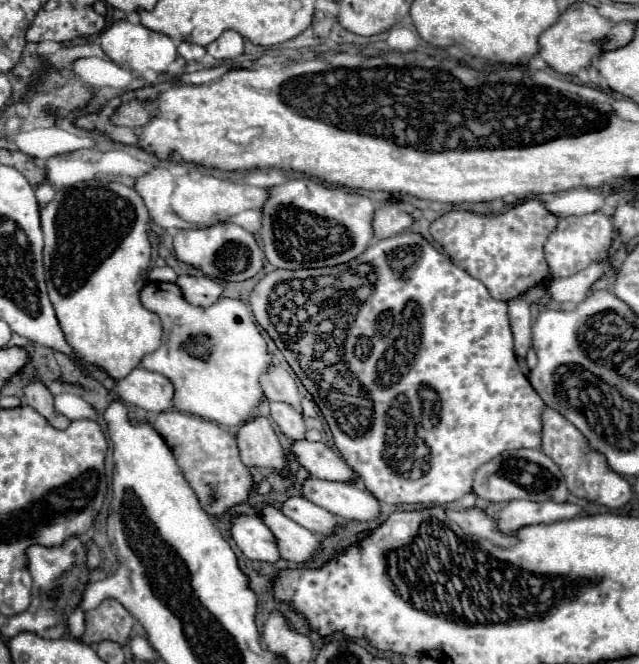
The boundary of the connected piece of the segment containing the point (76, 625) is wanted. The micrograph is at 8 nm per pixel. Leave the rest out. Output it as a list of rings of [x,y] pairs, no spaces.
[[[79,607],[69,615],[69,633],[75,639],[81,639],[81,633],[85,633],[85,615]]]

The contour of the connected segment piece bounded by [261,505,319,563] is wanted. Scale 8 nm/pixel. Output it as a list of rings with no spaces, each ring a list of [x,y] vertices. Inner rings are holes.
[[[265,505],[261,509],[261,519],[271,529],[277,541],[277,551],[281,553],[283,559],[293,561],[293,563],[303,563],[311,559],[315,551],[319,551],[317,535],[313,535],[309,529],[285,517],[279,509]]]

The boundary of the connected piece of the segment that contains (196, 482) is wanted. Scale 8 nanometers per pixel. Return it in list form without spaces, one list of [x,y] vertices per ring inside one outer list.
[[[177,411],[161,413],[153,423],[153,427],[171,447],[179,467],[185,473],[185,479],[191,483],[201,507],[207,513],[211,515],[225,513],[235,503],[247,499],[249,491],[253,489],[253,479],[249,469],[239,459],[235,437],[229,431],[225,431],[221,425],[213,421],[205,421],[195,415],[177,413]]]

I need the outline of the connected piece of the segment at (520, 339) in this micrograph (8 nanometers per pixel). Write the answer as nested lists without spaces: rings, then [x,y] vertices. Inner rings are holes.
[[[513,299],[507,305],[509,305],[509,319],[515,337],[515,353],[517,357],[523,359],[527,355],[527,349],[531,347],[531,335],[533,335],[529,303],[525,299]]]

